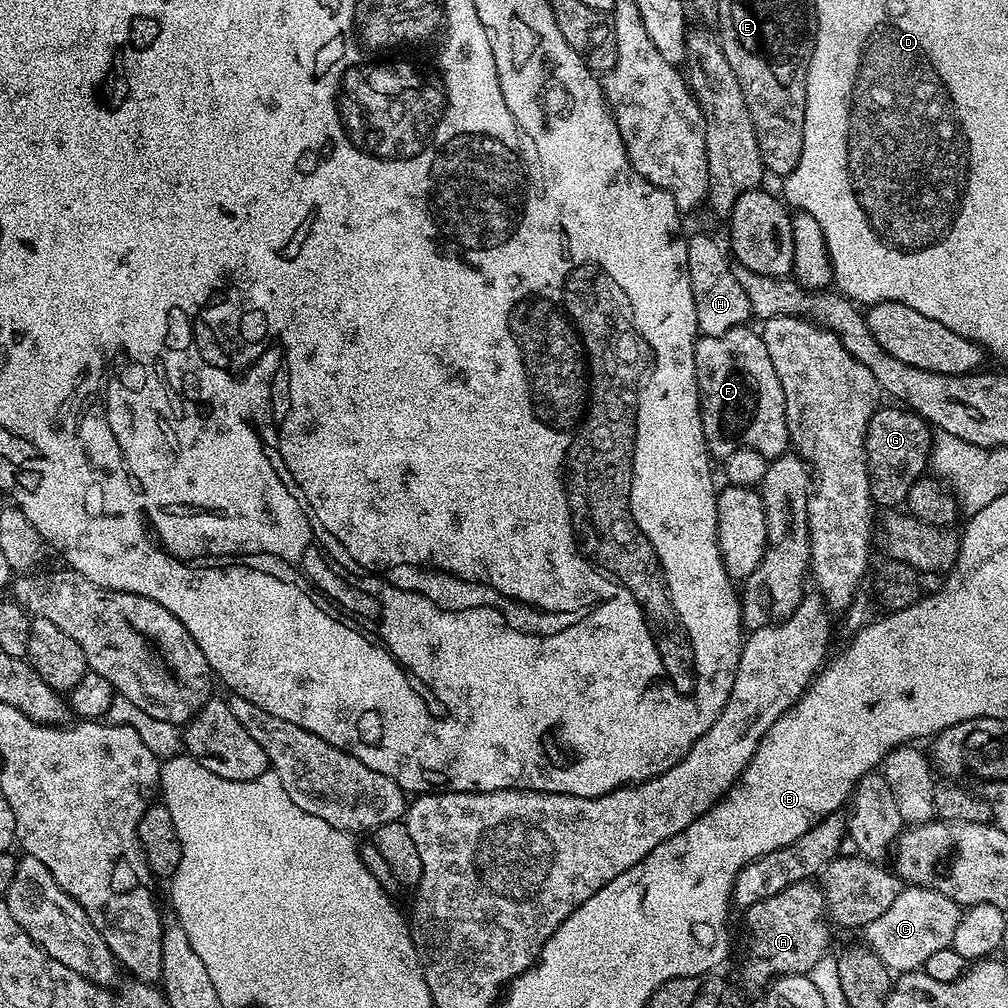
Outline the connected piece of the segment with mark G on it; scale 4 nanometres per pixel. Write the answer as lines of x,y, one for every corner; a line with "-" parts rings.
904,406
877,407
864,435
864,454
868,463
870,494
881,509
892,510
903,505
914,482
925,475
932,455
933,429
929,421

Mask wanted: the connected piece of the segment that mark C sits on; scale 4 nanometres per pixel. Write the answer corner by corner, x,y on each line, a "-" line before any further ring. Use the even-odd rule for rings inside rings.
901,887
898,898
879,918
874,918
863,929
867,947
882,958
882,962
893,973
903,974
923,969
926,958
937,950
952,946
954,930
958,930
961,905
956,904
946,894
938,894
933,888

